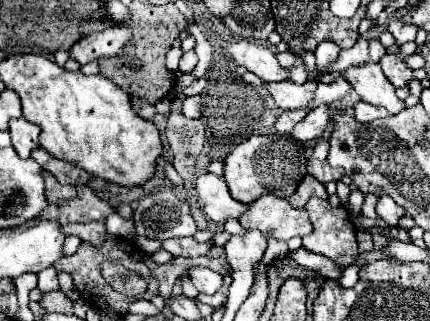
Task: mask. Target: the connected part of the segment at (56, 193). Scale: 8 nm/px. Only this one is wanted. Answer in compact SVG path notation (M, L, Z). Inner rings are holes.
M43 172L43 178L45 178L45 186L47 186L47 200L51 204L63 204L67 200L73 200L77 198L77 190L73 186L61 186L53 174L47 174Z

